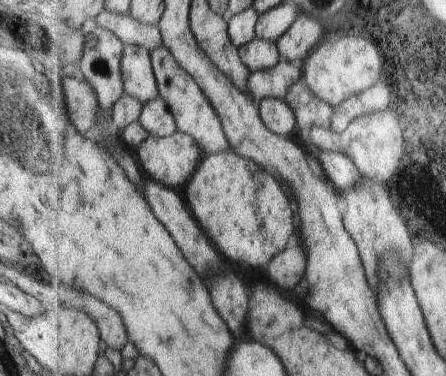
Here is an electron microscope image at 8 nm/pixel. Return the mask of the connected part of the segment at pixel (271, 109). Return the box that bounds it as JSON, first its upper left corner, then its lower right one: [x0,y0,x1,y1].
[260,98,298,135]

